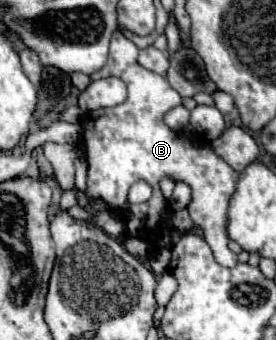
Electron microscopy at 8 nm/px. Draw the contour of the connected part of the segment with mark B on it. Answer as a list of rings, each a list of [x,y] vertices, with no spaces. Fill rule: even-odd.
[[[115,31],[111,37],[111,49],[109,49],[109,61],[103,69],[91,75],[91,79],[103,79],[103,77],[119,77],[125,81],[129,95],[123,101],[123,105],[109,107],[109,109],[97,109],[91,111],[83,123],[83,143],[87,147],[87,193],[93,197],[101,197],[109,209],[131,209],[131,213],[147,213],[147,223],[139,221],[127,223],[127,233],[133,237],[141,237],[149,243],[157,237],[157,227],[161,221],[161,215],[165,215],[167,203],[161,197],[159,181],[163,177],[169,177],[171,181],[185,181],[191,187],[193,201],[189,205],[191,219],[195,227],[203,231],[203,239],[211,247],[215,261],[225,267],[237,265],[237,255],[229,249],[229,237],[227,237],[227,207],[229,199],[235,193],[237,185],[237,171],[233,171],[213,149],[207,141],[199,143],[197,139],[191,139],[183,133],[175,133],[169,129],[163,121],[163,115],[181,105],[181,95],[167,85],[167,79],[141,67],[137,63],[137,45],[129,41],[121,31]],[[137,181],[147,181],[153,187],[153,195],[149,203],[141,205],[129,205],[127,193],[129,187]]]

